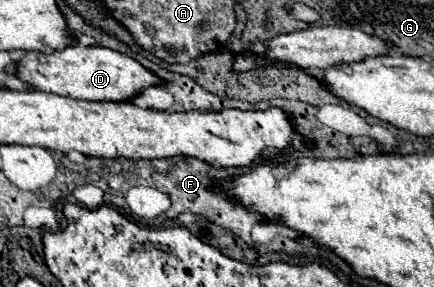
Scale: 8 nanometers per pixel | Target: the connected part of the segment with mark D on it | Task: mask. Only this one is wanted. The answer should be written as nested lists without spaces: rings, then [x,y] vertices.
[[[68,46],[52,54],[28,52],[28,56],[20,60],[18,78],[42,92],[52,92],[78,100],[112,100],[112,102],[130,102],[146,88],[158,86],[162,82],[160,76],[144,68],[134,58],[104,46]]]

